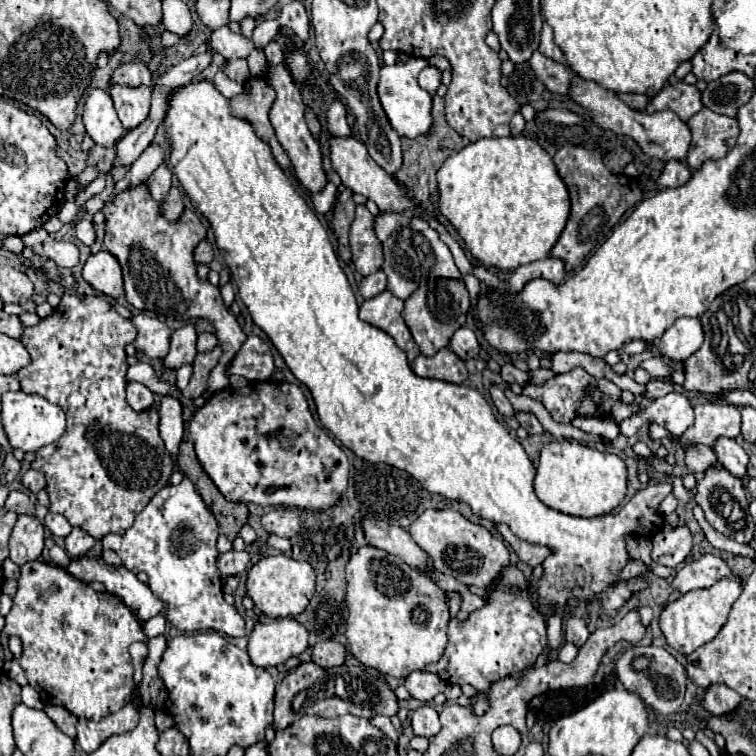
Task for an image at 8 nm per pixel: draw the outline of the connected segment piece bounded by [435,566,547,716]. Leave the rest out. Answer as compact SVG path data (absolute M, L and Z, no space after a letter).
M515 566L503 570L501 580L493 588L487 604L481 610L469 614L467 622L459 624L457 618L449 622L449 642L443 658L435 664L435 670L447 676L453 684L471 684L477 692L477 698L467 704L475 716L481 716L489 710L487 694L493 682L507 676L519 676L525 668L533 666L537 656L547 644L545 620L537 606L531 604L531 590L523 578L523 572Z

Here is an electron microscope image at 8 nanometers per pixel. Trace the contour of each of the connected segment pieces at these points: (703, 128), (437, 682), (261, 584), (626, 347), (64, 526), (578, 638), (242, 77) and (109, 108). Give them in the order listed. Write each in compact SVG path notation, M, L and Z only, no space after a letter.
M701 108L695 116L691 116L687 126L693 134L691 148L687 154L687 166L691 170L697 170L705 160L723 158L733 148L739 134L735 118L715 114L709 108Z
M425 670L413 672L411 676L405 678L405 688L415 700L421 700L421 702L431 702L437 694L445 692L445 686L447 684L437 674L431 674Z
M285 554L267 556L259 560L257 564L253 564L247 576L247 596L251 596L255 608L269 618L299 616L307 608L313 594L315 594L315 572L311 564L297 562Z
M631 340L631 342L623 344L621 350L623 350L625 354L641 354L641 352L645 352L645 350L649 350L649 348L653 348L653 344L645 342L645 340Z
M51 512L45 516L45 526L47 526L47 528L53 532L53 536L59 538L59 540L63 540L65 536L69 536L69 532L73 530L65 516L61 516L61 514L51 514Z
M567 618L565 622L565 640L581 648L589 638L589 630L581 618Z
M237 58L237 60L229 60L227 66L223 68L223 72L235 80L237 84L245 84L249 80L249 68L247 68L247 60L245 58Z
M89 88L83 106L83 124L93 142L101 146L115 146L123 134L123 126L105 90Z

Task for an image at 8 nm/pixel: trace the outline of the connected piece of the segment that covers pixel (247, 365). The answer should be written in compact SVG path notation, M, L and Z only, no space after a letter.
M249 336L231 364L225 368L225 374L239 374L247 380L269 380L269 376L273 374L273 358L269 346L261 338Z

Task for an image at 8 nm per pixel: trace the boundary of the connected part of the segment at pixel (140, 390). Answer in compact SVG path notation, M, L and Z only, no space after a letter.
M129 382L127 384L127 404L135 412L145 412L145 410L149 410L155 404L153 392L147 386L139 384L139 382Z

